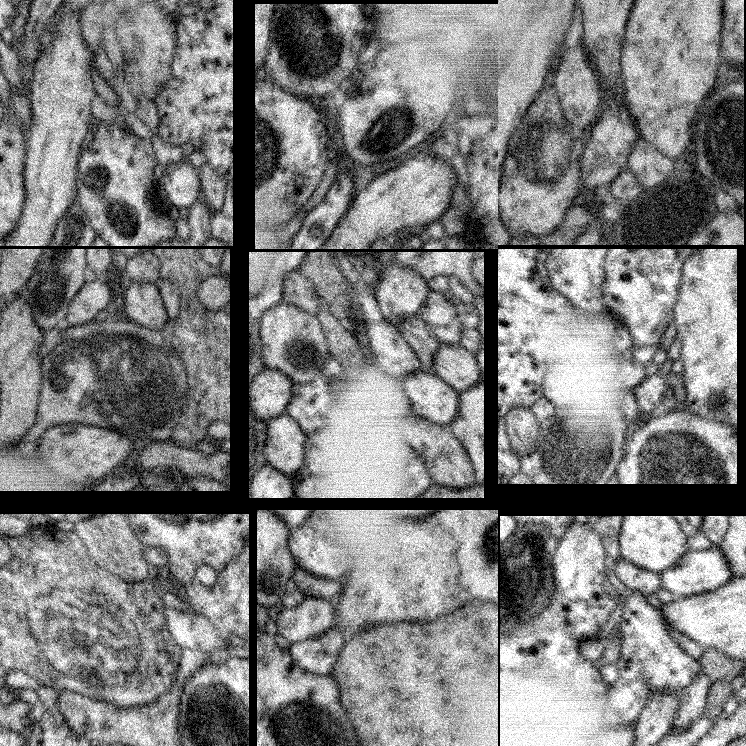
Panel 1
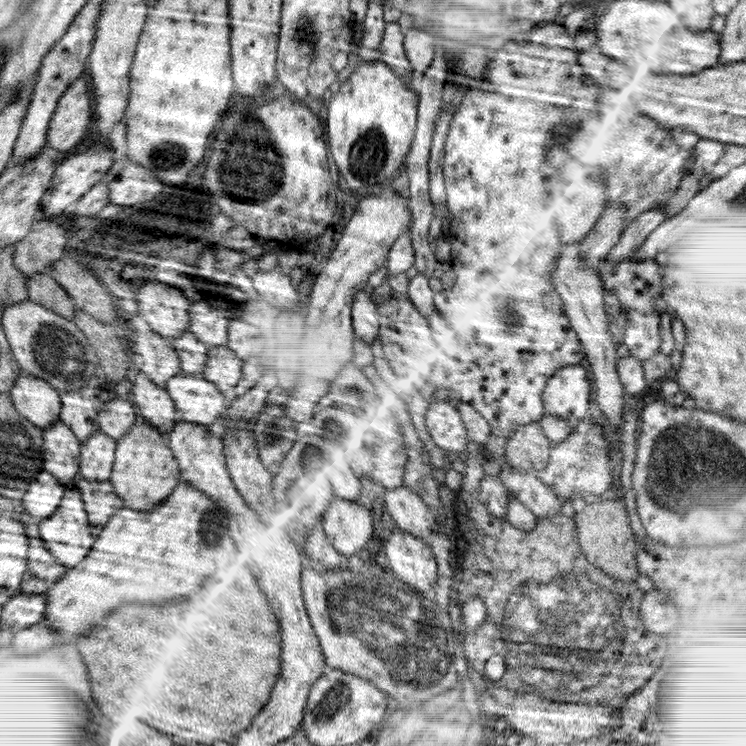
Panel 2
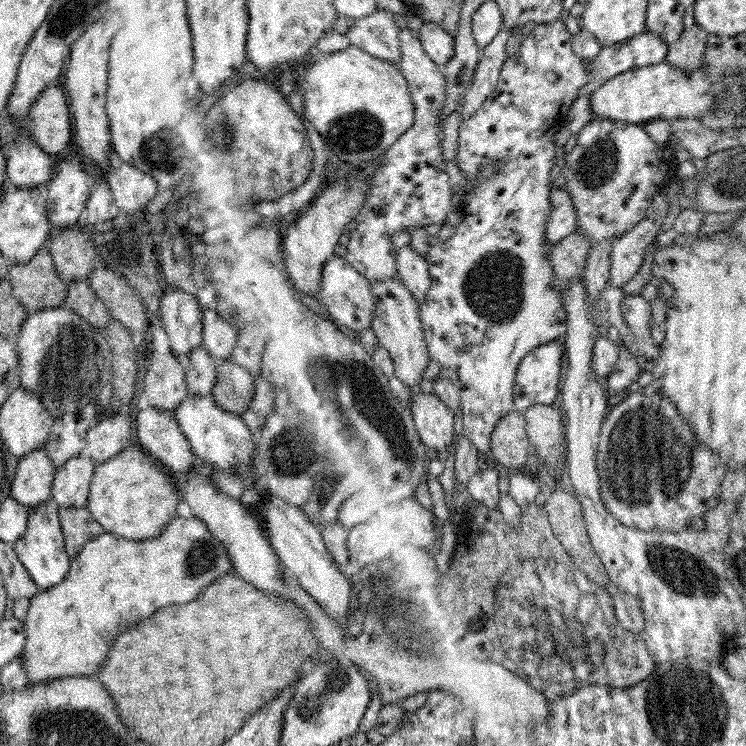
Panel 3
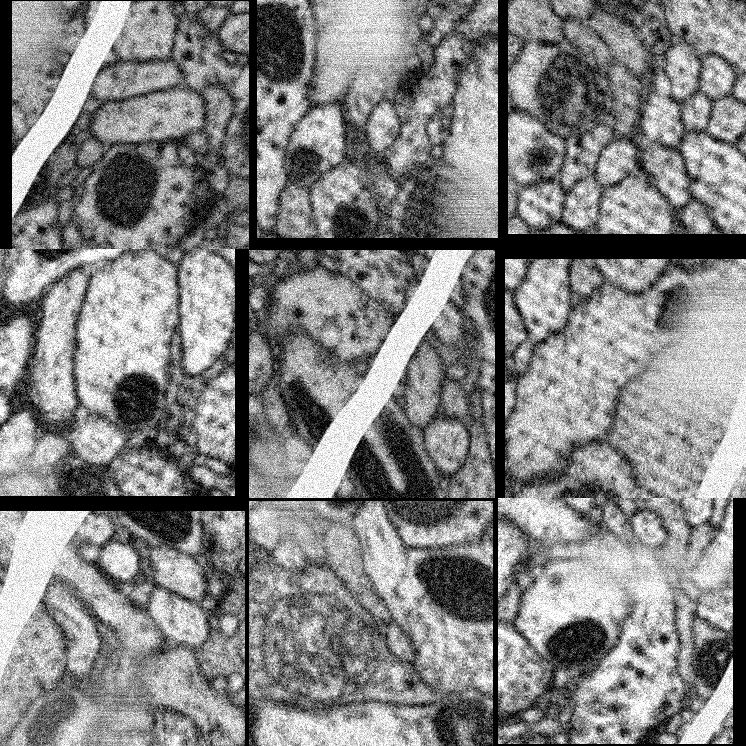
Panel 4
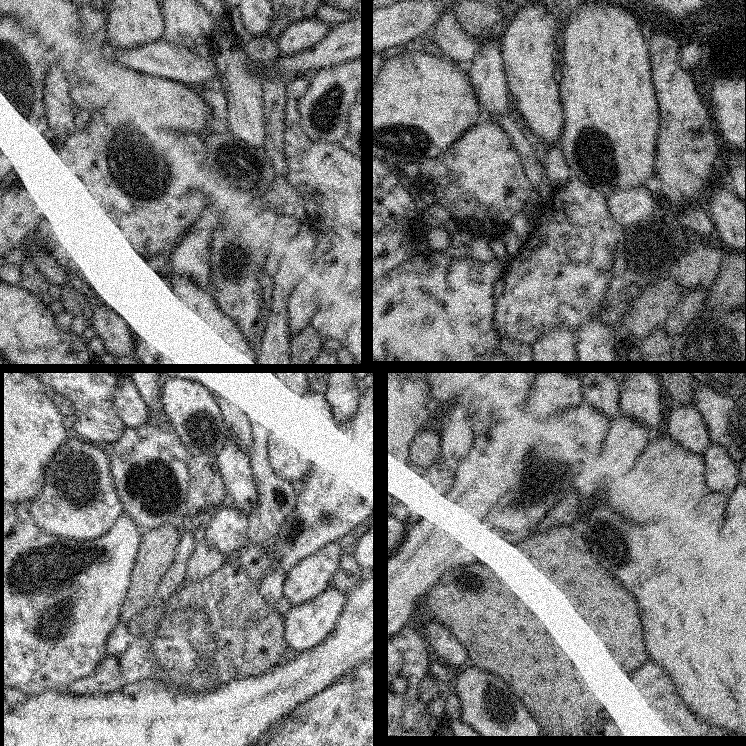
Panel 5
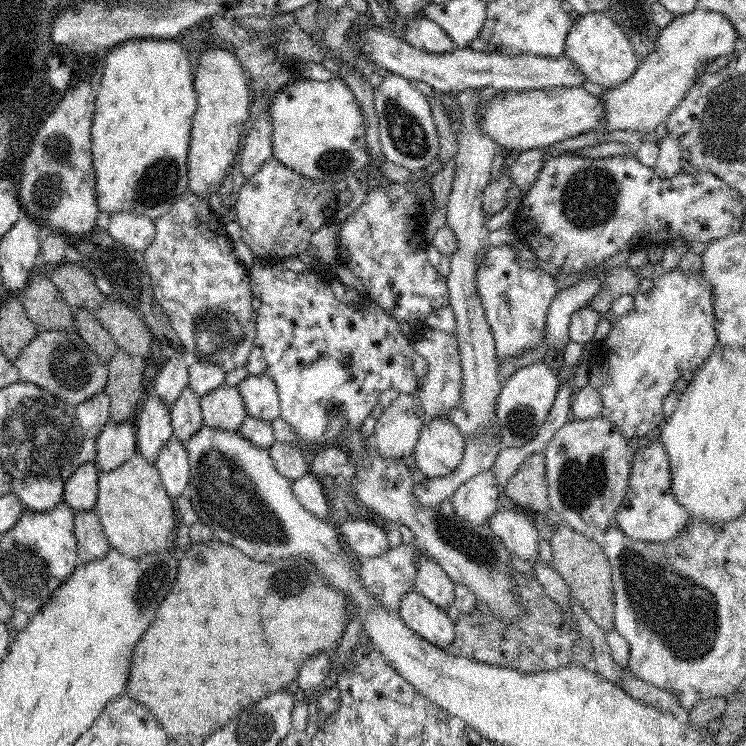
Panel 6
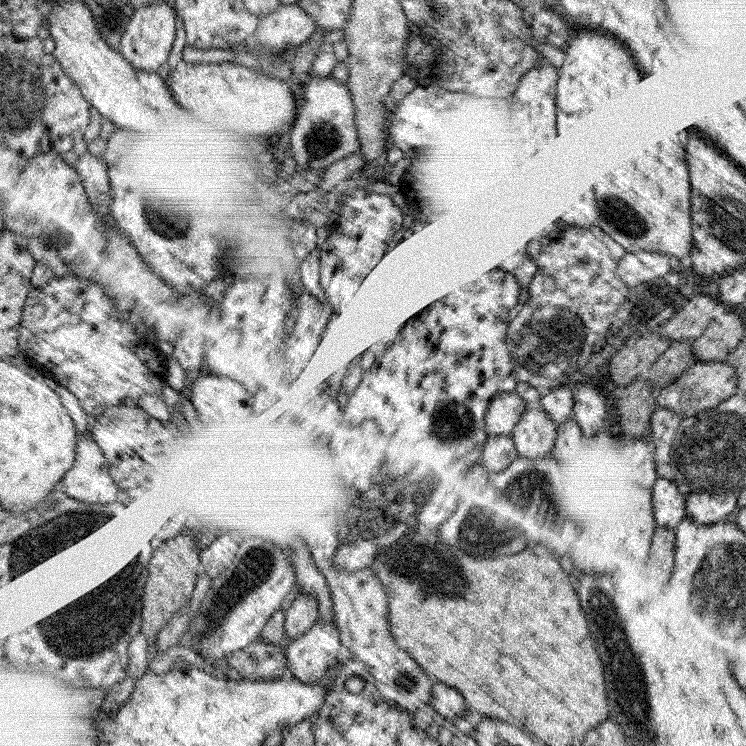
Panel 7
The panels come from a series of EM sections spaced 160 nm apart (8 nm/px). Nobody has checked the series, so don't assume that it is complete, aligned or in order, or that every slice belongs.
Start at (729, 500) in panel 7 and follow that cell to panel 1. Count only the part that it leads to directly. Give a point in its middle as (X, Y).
(285, 439)

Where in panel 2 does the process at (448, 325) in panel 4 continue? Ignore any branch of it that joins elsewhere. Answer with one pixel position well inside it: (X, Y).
(419, 291)

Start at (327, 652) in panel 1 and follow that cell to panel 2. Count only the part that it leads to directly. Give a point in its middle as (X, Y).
(38, 638)

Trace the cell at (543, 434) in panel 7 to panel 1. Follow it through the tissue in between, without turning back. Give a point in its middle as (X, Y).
(456, 365)

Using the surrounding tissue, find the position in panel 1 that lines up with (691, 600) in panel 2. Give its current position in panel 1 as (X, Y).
(196, 614)

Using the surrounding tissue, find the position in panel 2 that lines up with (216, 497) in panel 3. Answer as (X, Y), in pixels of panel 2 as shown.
(205, 469)

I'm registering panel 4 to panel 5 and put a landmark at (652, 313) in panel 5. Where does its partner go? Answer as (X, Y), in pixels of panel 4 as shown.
(625, 56)

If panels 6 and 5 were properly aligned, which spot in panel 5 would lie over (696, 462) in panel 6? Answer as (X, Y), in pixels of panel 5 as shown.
(42, 468)

